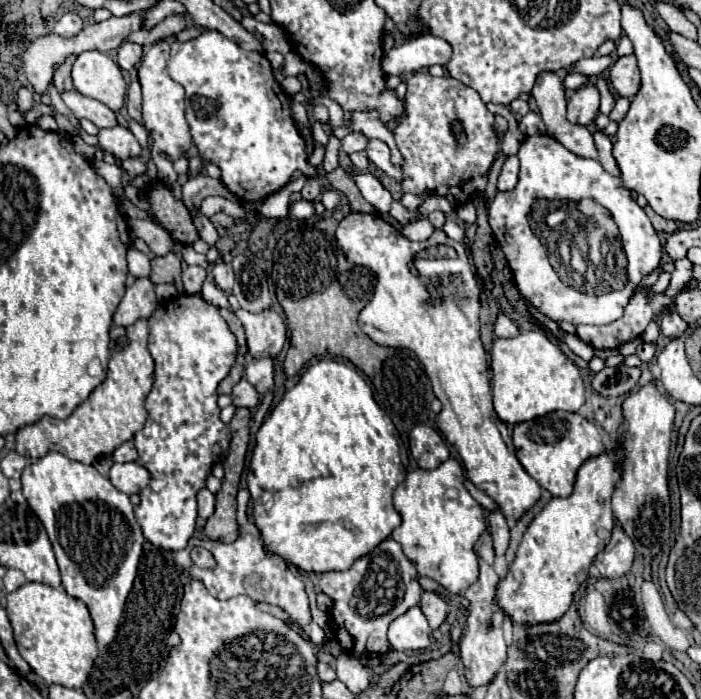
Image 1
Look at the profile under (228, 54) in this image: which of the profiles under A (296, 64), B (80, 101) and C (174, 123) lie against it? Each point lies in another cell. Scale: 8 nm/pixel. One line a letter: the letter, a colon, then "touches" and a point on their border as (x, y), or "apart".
A: touches (275, 78)
B: apart
C: touches (183, 89)

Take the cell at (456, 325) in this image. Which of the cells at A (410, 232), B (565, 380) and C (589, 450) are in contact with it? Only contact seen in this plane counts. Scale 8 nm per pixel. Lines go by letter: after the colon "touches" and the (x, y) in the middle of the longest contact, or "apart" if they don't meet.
A: touches (411, 239)
B: touches (492, 399)
C: touches (521, 463)

